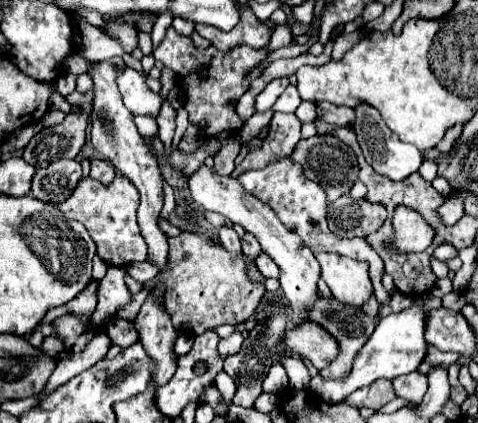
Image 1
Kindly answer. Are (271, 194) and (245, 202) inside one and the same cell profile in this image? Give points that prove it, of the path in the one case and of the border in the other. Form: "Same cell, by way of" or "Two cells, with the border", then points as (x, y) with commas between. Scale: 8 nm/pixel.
Two cells, with the border (238, 180), (251, 195), (270, 205), (271, 209), (277, 214), (277, 217), (283, 222), (283, 225), (286, 225), (293, 233), (297, 233), (302, 240)

